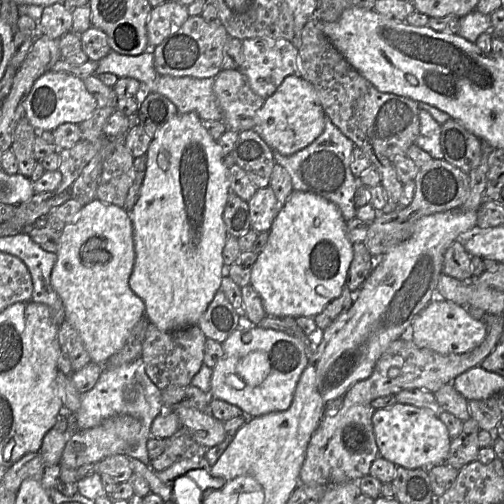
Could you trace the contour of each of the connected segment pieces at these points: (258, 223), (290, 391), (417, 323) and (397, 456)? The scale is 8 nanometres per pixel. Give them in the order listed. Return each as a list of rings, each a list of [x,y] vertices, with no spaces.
[[[269,186],[258,188],[248,205],[251,229],[258,233],[269,231],[279,210],[272,189]]]
[[[255,326],[250,329],[237,328],[222,342],[223,356],[212,368],[210,395],[239,407],[247,417],[258,417],[273,411],[290,407],[298,381],[308,366],[310,352],[302,341],[288,332],[264,329]]]
[[[443,299],[431,301],[411,325],[411,340],[416,346],[442,355],[467,353],[479,346],[486,334],[484,320],[475,319],[466,307]]]
[[[396,402],[376,410],[372,416],[372,424],[379,456],[397,467],[431,468],[444,464],[448,457],[452,441],[448,429],[438,416],[428,409]]]

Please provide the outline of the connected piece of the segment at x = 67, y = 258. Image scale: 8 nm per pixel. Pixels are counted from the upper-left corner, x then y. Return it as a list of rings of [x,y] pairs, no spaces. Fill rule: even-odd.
[[[98,199],[83,205],[78,216],[60,233],[57,260],[51,272],[51,285],[60,297],[65,319],[77,330],[91,361],[104,365],[125,345],[135,325],[145,317],[145,304],[129,286],[135,262],[133,224],[130,212],[123,207]]]

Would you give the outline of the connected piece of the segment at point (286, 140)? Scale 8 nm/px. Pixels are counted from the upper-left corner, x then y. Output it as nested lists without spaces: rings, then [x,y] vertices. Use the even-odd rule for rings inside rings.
[[[289,75],[277,90],[264,100],[258,111],[256,131],[273,151],[290,156],[320,136],[325,120],[325,112],[313,85],[300,75]]]

